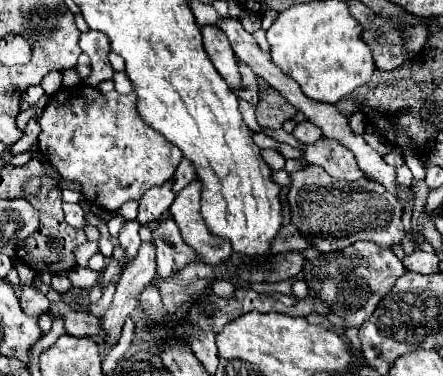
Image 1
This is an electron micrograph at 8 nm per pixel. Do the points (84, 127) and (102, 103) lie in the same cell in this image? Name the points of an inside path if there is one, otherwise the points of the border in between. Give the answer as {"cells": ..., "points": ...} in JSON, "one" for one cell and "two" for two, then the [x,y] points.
{"cells":"one","points":[[93,117]]}

